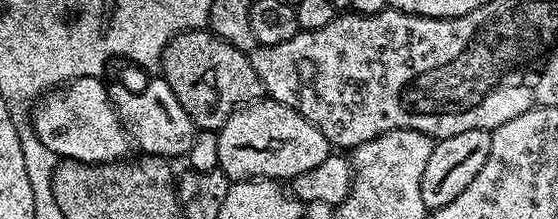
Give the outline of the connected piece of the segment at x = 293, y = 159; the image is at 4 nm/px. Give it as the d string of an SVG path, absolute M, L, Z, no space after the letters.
M270 97L248 103L247 106L234 111L225 121L225 125L219 128L217 134L219 137L217 141L218 170L224 171L228 179L232 181L241 179L290 181L308 169L321 165L321 161L325 161L325 157L332 154L333 151L331 144L327 142L325 133L321 133L321 129L317 129L309 121L305 121L305 117L301 117L301 113L275 102Z

